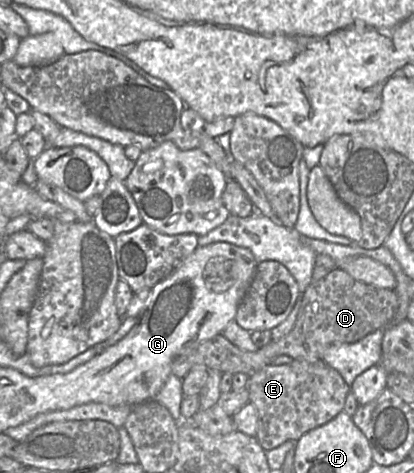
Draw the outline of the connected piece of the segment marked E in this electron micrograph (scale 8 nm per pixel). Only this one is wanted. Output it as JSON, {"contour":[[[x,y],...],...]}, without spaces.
{"contour":[[[293,360],[291,364],[265,366],[249,376],[247,383],[249,402],[257,410],[257,441],[265,451],[269,451],[286,441],[298,440],[305,433],[331,421],[343,411],[350,389],[340,373],[323,360],[315,363]]]}

